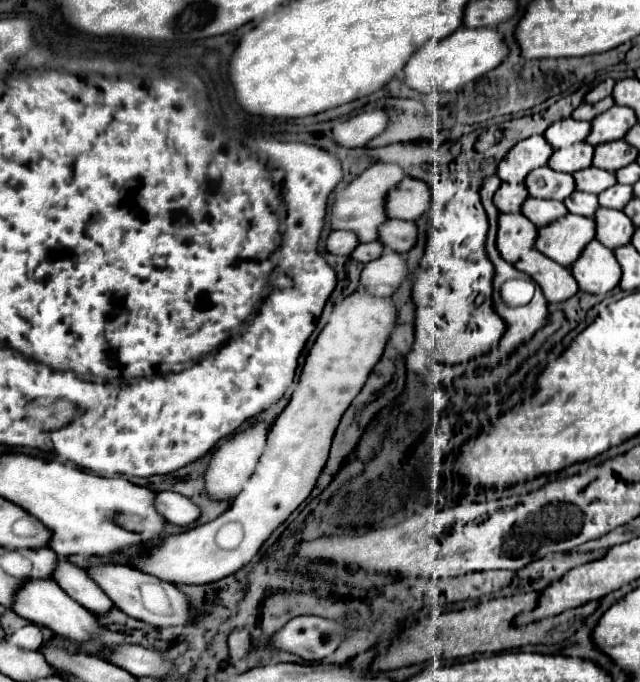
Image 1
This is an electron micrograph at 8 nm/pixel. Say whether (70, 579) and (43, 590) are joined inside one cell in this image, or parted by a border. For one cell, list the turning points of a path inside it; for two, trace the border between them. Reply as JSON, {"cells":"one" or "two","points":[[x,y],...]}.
{"cells":"two","points":[[54,580],[74,601],[77,601],[82,607],[85,607],[90,613],[97,616]]}

